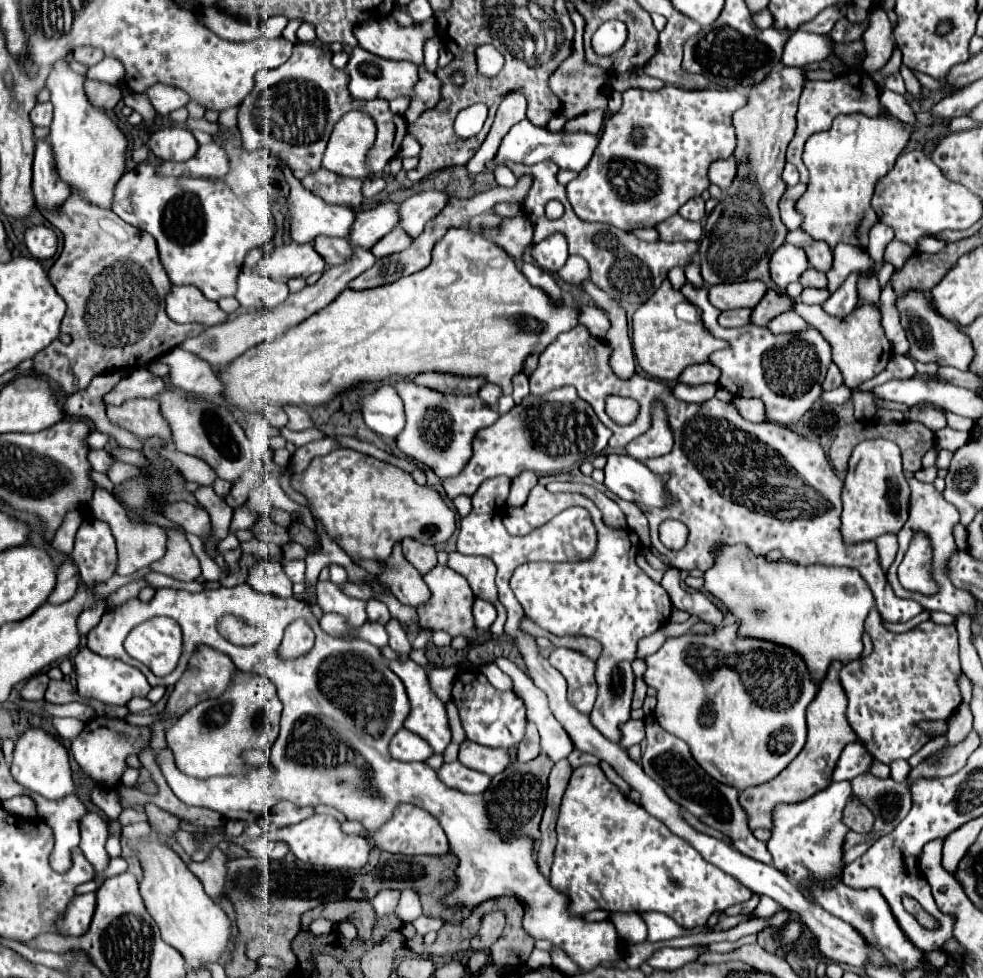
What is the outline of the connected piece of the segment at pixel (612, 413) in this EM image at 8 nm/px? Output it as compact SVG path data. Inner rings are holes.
M609 395L605 399L605 411L607 415L619 423L619 425L625 425L625 423L631 423L637 413L639 413L639 403L631 397L619 397L619 395Z

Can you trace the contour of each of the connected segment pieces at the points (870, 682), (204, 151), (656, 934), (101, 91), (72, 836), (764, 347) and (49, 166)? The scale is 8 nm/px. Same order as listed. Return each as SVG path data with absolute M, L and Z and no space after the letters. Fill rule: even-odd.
M871 611L865 629L873 641L873 653L841 669L841 685L849 697L847 721L877 761L885 765L895 759L907 761L931 741L917 723L949 719L961 703L955 683L961 671L957 629L923 621L907 633L891 633L881 625L877 611Z
M217 143L201 145L197 155L185 163L173 163L165 161L157 167L161 175L171 175L171 177L211 177L211 179L221 179L229 171L229 161L225 151Z
M649 911L641 913L641 917L648 926L647 941L661 941L661 939L673 939L673 937L689 935L689 931L685 931L683 927L679 927L679 925L677 925L671 917L667 917L665 913Z
M85 81L85 95L91 101L91 105L99 107L99 109L115 109L119 105L119 101L123 99L123 93L117 85L107 85L101 81Z
M29 795L39 809L39 819L47 821L55 833L55 849L51 855L51 867L55 871L69 871L63 865L71 865L71 849L80 843L80 818L87 812L87 807L76 795L63 799L43 799L41 795Z
M689 283L683 285L681 293L689 303L701 309L701 319L707 331L717 339L725 339L729 349L715 351L709 357L709 363L719 367L721 377L719 385L727 389L735 397L757 397L765 403L765 415L769 421L781 425L797 425L799 419L813 407L813 403L821 397L823 379L827 375L831 359L831 345L823 339L823 335L809 327L799 335L773 335L767 327L747 325L739 329L723 329L717 322L720 311L713 307L707 299L707 289L693 289Z
M37 141L33 161L33 195L37 209L57 211L71 195L67 183L63 183L53 167L53 155L47 141Z

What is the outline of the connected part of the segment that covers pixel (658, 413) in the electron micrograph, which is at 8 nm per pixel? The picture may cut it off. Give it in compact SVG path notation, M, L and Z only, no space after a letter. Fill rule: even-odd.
M653 407L653 425L651 429L627 445L627 453L639 461L667 455L673 449L673 435L667 425L667 415L663 407Z

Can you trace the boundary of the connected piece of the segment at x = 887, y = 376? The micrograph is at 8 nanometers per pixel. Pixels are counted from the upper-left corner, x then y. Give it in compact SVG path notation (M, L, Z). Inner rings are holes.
M893 355L891 361L889 361L889 365L887 365L887 369L879 377L875 377L873 381L863 383L863 387L859 387L859 389L873 389L875 385L887 383L891 379L909 379L915 373L917 373L915 365L913 365L913 361L909 357L905 357L905 355Z

